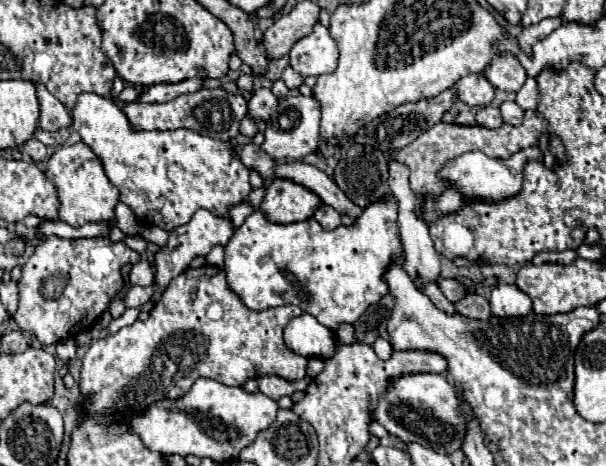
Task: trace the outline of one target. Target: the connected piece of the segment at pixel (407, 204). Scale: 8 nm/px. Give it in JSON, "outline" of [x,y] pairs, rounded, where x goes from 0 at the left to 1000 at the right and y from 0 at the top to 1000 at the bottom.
{"outline":[[[644,341],[640,345],[640,393],[644,393],[644,414],[657,427],[657,487],[660,487],[660,509],[663,509],[663,526],[667,526],[667,582],[680,594],[680,603],[686,607],[690,620],[696,620],[700,612],[706,612],[706,603],[723,603],[726,594],[726,547],[719,543],[710,500],[706,500],[706,483],[696,479],[686,466],[686,444],[690,444],[690,423],[686,414],[680,414],[677,393],[673,393],[673,358],[660,354],[660,345]]]}

